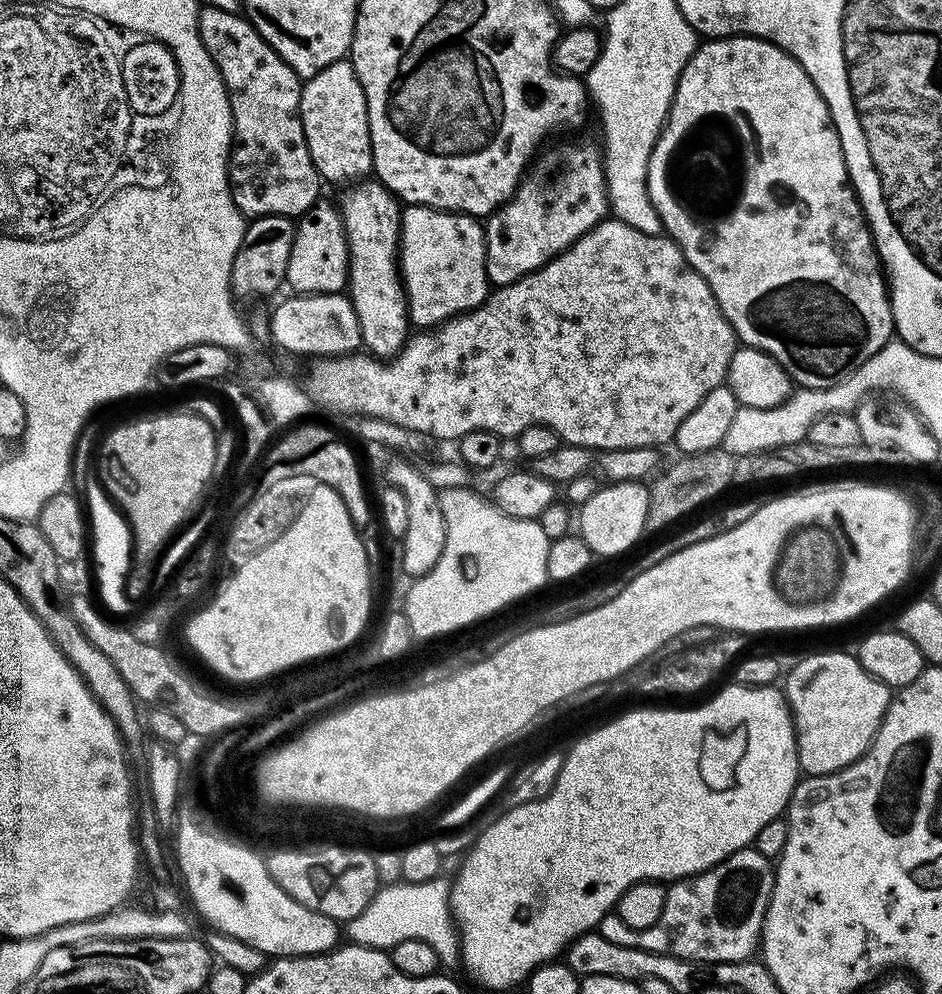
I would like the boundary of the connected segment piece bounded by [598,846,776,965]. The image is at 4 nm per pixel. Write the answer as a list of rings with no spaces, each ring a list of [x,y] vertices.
[[[749,846],[696,876],[669,883],[660,921],[654,926],[643,930],[628,928],[619,916],[609,914],[600,920],[598,931],[610,942],[647,952],[669,952],[702,964],[737,964],[757,951],[775,881],[773,861]]]

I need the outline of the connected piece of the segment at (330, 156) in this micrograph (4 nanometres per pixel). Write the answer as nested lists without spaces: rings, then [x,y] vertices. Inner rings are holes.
[[[345,58],[334,62],[326,66],[326,70],[318,70],[318,74],[303,81],[300,90],[300,121],[302,130],[306,134],[306,146],[310,150],[310,158],[321,181],[328,183],[329,180],[332,184],[347,185],[349,182],[365,179],[372,172],[372,143],[366,94],[362,90],[362,82],[358,82],[358,74],[354,70],[351,59]]]

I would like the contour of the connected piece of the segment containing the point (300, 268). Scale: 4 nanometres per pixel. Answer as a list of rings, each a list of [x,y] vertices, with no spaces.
[[[321,198],[296,220],[294,246],[290,246],[290,262],[286,266],[286,284],[293,293],[343,293],[348,282],[348,239],[344,217],[335,203]]]

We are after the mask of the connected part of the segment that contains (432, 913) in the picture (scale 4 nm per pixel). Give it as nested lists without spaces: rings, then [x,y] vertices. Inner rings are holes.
[[[444,878],[409,884],[385,883],[372,896],[372,901],[352,920],[347,921],[346,936],[351,943],[365,944],[368,948],[390,950],[398,942],[418,938],[438,954],[441,965],[457,963],[458,960],[458,925],[452,919],[450,903],[450,884]]]

